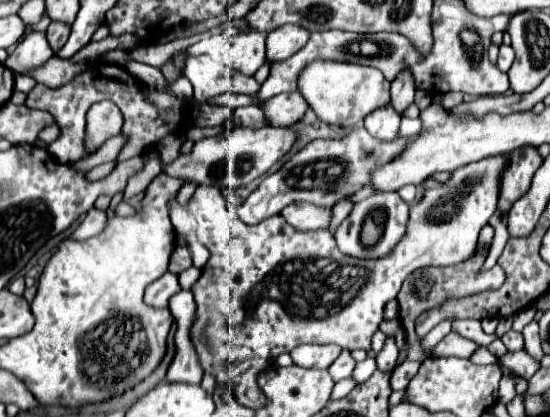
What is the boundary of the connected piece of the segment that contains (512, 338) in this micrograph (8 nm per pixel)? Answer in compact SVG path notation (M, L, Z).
M509 330L501 336L503 344L509 348L509 350L521 350L523 348L523 334L521 332L515 332L515 330Z

